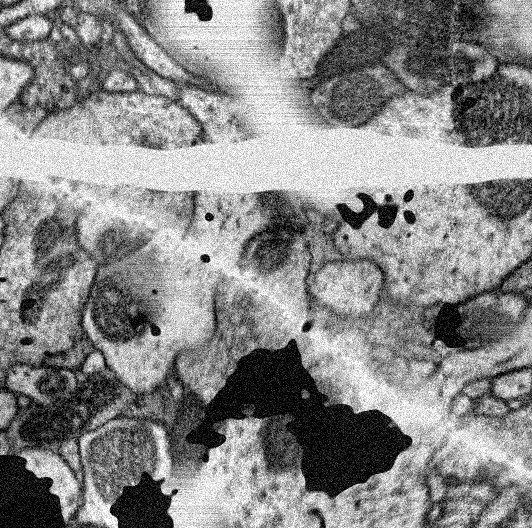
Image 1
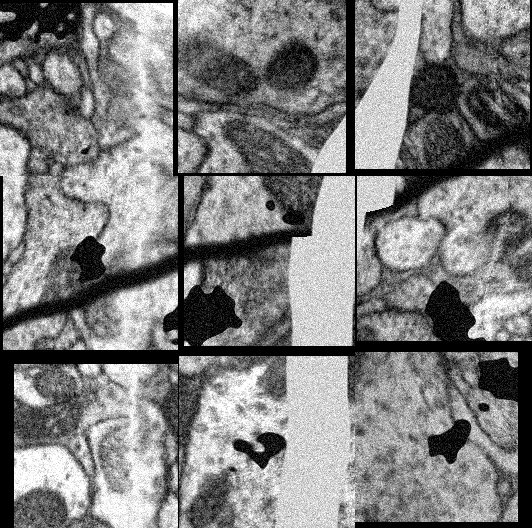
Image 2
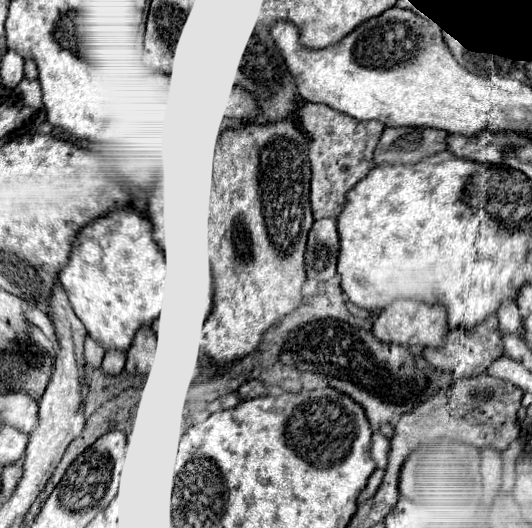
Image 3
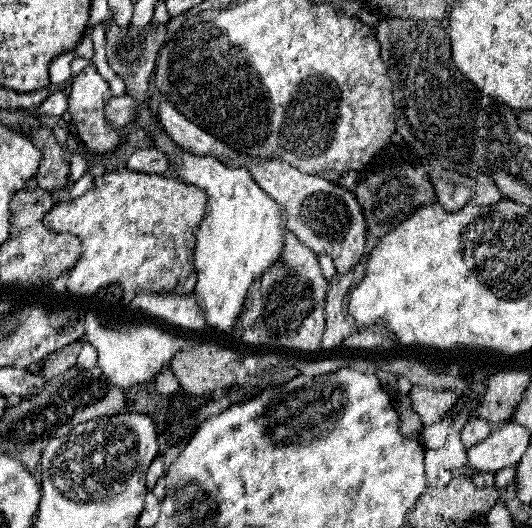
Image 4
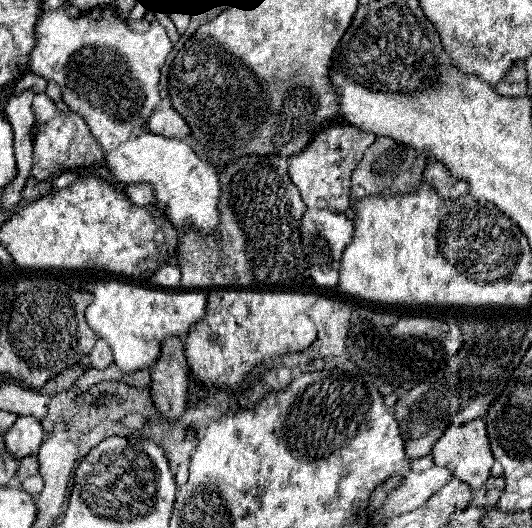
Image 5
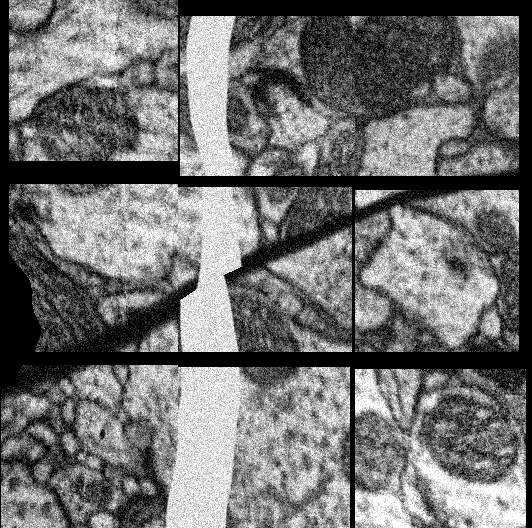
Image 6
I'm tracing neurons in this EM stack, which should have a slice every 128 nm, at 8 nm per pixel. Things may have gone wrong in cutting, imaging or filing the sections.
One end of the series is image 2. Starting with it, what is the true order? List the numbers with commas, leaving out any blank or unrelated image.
2, 1, 4, 6, 5, 3

